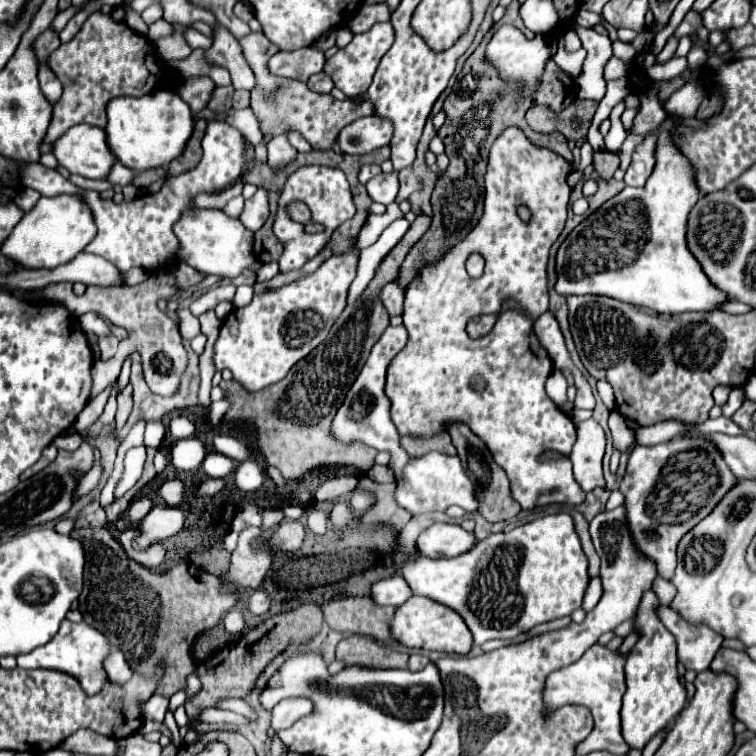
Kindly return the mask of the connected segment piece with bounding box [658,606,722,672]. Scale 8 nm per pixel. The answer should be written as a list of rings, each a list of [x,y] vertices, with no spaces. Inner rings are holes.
[[[660,606],[658,616],[664,626],[676,636],[678,660],[684,664],[684,668],[694,672],[708,670],[714,654],[722,646],[722,636],[708,626],[686,622],[676,610],[668,606]]]

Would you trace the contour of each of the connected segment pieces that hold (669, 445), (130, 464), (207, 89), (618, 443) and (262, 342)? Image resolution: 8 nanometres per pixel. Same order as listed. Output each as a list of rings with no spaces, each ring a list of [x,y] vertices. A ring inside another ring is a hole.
[[[676,436],[662,444],[632,448],[626,464],[626,474],[618,484],[618,490],[624,494],[624,508],[628,518],[626,524],[634,536],[634,546],[640,554],[656,564],[660,578],[672,580],[678,542],[688,530],[692,530],[704,516],[710,514],[710,510],[722,500],[734,482],[738,482],[738,478],[732,474],[723,457],[718,454],[718,448],[710,440],[696,436]],[[714,465],[717,470],[714,470]],[[664,466],[666,470],[662,470]]]
[[[136,446],[136,448],[130,448],[130,450],[126,452],[126,458],[124,458],[126,468],[124,468],[122,482],[120,482],[120,486],[116,488],[116,496],[124,494],[126,490],[130,490],[130,488],[136,484],[136,480],[138,480],[140,474],[142,474],[142,464],[144,464],[144,460],[146,460],[146,448],[144,448],[144,446]]]
[[[206,76],[200,78],[188,78],[184,86],[180,88],[180,98],[190,106],[190,110],[200,112],[202,108],[208,106],[208,100],[212,96],[214,82]]]
[[[612,410],[610,418],[608,418],[608,426],[610,426],[610,432],[612,432],[612,446],[620,452],[626,452],[634,444],[632,430],[626,426],[626,422],[618,416],[616,410]]]
[[[350,246],[346,252],[324,260],[316,272],[300,276],[282,288],[254,294],[248,306],[234,308],[224,318],[220,336],[214,344],[212,360],[216,372],[230,370],[232,378],[248,392],[258,392],[280,382],[298,360],[326,340],[332,324],[346,306],[348,288],[356,278],[358,256],[360,250]]]

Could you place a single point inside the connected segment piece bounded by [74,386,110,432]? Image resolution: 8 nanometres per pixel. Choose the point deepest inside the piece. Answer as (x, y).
(94, 409)

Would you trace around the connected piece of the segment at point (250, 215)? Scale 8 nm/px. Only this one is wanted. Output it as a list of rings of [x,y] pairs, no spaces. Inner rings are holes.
[[[258,190],[250,200],[244,202],[244,210],[240,214],[240,222],[248,230],[256,232],[256,230],[262,228],[266,218],[268,218],[268,194],[266,194],[266,190]]]

